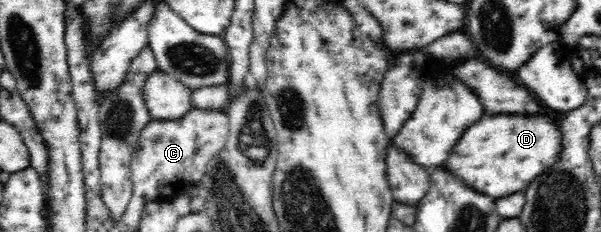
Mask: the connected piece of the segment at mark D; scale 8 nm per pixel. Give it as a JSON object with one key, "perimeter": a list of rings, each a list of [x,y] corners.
{"perimeter":[[[495,115],[495,117],[485,117],[477,121],[469,131],[463,133],[463,137],[457,141],[455,151],[451,151],[449,159],[445,161],[445,167],[453,171],[461,181],[465,181],[469,187],[473,187],[479,193],[485,193],[489,197],[501,198],[523,191],[529,187],[529,183],[539,175],[547,171],[559,158],[562,152],[562,131],[560,125],[557,125],[557,119],[549,119],[543,115]]]}

